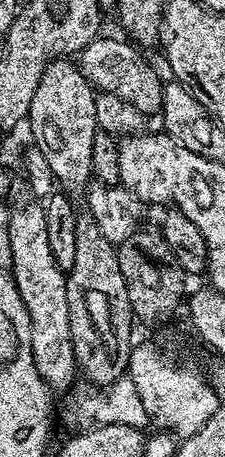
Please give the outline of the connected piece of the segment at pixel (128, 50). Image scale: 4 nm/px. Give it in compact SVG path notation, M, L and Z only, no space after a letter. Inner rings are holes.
M100 35L89 42L78 54L79 68L98 92L117 95L145 115L158 114L163 107L164 78L158 76L154 64L146 65L142 61L138 53L140 50L130 40L119 37Z

